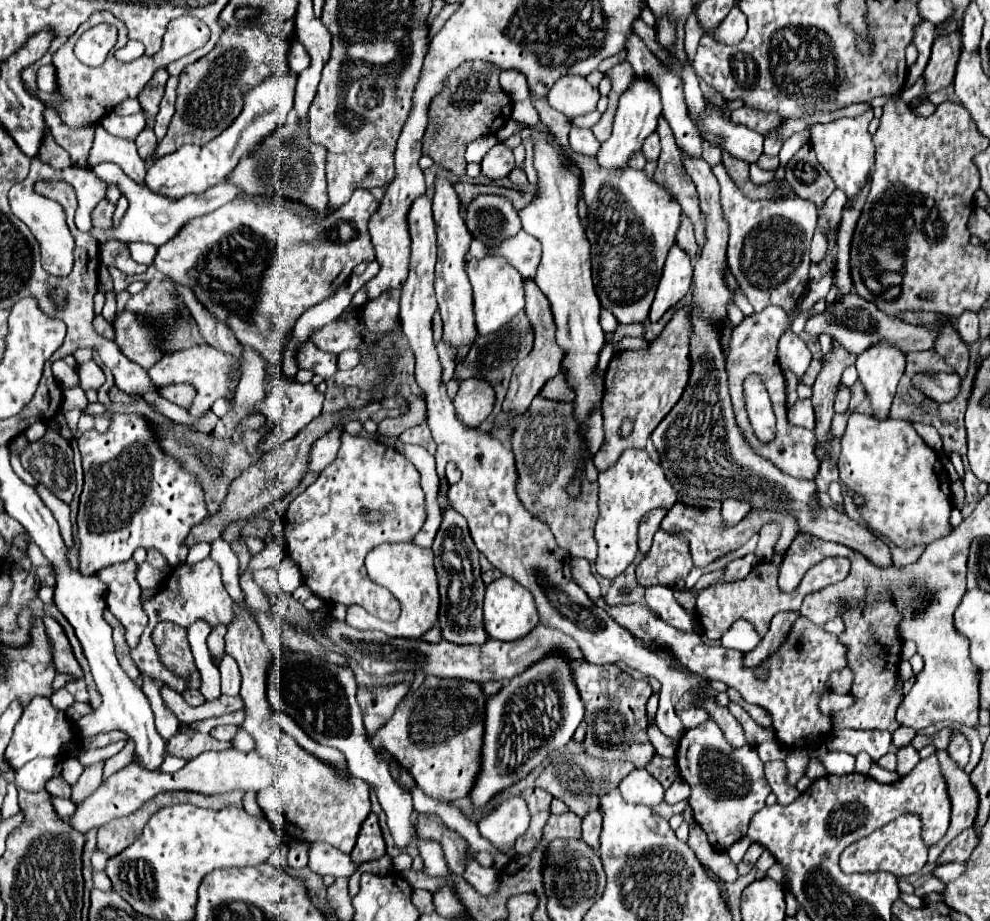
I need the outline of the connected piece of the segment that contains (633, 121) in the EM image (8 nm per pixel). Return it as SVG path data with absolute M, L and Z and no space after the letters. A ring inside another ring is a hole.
M637 77L633 85L621 95L619 99L619 109L615 115L615 125L613 125L613 135L601 143L601 149L597 153L597 161L605 169L625 169L631 161L631 157L641 151L641 145L649 133L655 131L657 119L661 115L661 99L657 89L651 85L651 81Z

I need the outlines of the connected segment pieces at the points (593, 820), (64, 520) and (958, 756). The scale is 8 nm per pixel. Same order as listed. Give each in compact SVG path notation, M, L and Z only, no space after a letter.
M591 811L583 819L583 841L591 849L599 849L599 837L601 837L601 813L599 811Z
M39 483L35 485L35 491L43 497L45 505L47 505L49 511L53 513L53 517L57 519L65 543L67 543L67 545L73 545L73 537L71 537L71 521L69 521L69 505L65 505L61 499L57 499L49 489L45 489L45 487L39 485Z
M953 733L951 741L949 741L949 747L947 747L947 753L963 769L969 761L969 743L967 743L967 739L961 733Z

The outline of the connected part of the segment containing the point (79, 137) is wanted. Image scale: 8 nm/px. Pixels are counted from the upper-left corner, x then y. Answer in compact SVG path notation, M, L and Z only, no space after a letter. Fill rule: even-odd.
M45 107L45 121L49 121L49 129L55 141L71 155L71 163L78 167L87 167L87 153L89 153L98 123L85 127L69 127L61 121L53 107Z

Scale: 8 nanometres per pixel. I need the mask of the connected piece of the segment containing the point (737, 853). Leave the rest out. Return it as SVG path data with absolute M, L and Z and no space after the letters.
M743 837L743 839L741 839L741 841L737 841L737 843L733 843L733 845L727 849L727 855L729 855L729 859L731 859L735 865L739 865L749 845L751 845L751 841L749 841L747 837Z

